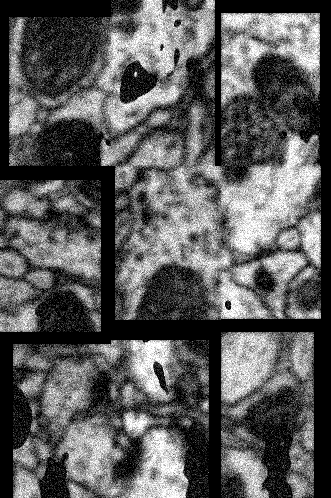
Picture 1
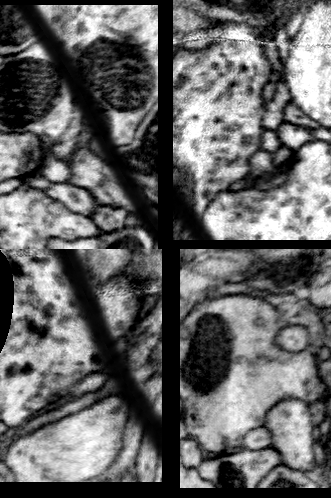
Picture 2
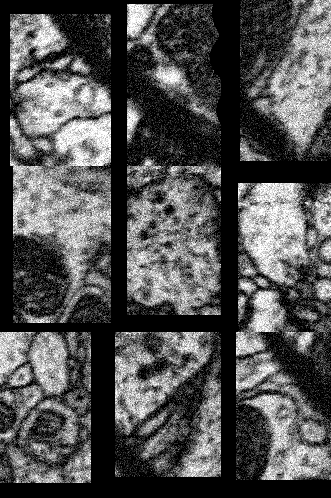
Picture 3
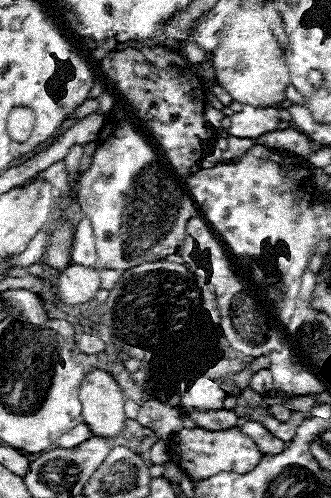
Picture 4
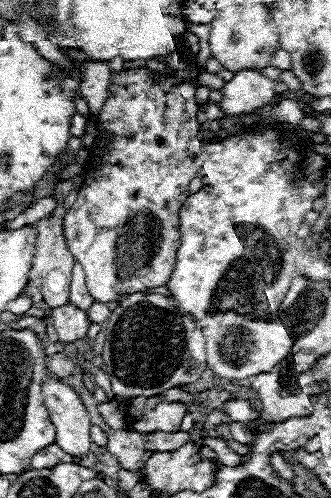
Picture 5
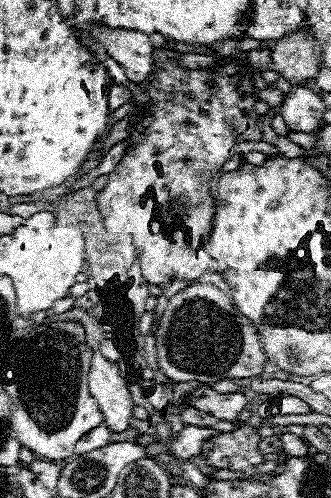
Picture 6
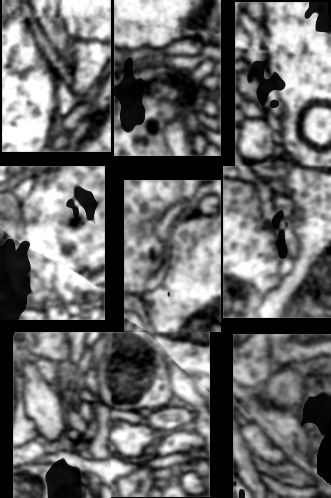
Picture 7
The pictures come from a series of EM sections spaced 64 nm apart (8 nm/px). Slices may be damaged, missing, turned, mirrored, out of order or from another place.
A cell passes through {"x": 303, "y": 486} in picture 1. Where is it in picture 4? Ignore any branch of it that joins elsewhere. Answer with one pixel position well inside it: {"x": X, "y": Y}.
{"x": 91, "y": 343}

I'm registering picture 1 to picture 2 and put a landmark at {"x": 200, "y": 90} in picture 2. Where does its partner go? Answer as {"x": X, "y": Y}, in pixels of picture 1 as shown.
{"x": 175, "y": 208}

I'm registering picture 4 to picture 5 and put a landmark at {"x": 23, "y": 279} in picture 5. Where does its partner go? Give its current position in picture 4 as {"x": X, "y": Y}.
{"x": 24, "y": 245}

